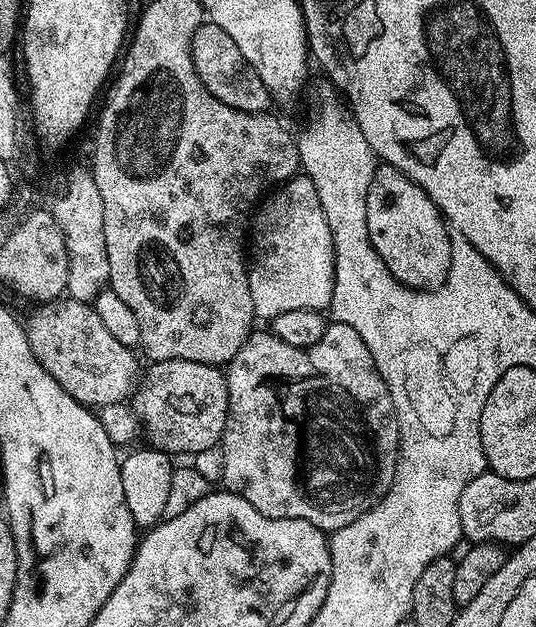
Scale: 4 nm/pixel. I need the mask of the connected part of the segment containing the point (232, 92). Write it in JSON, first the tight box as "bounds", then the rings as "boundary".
{"bounds":[192,21,271,113],"boundary":[[[203,21],[194,31],[192,37],[192,61],[204,89],[216,97],[224,105],[232,105],[232,109],[240,109],[248,113],[266,113],[271,110],[270,91],[260,81],[256,69],[244,61],[244,53],[236,49],[232,37],[220,29],[220,25]]]}

